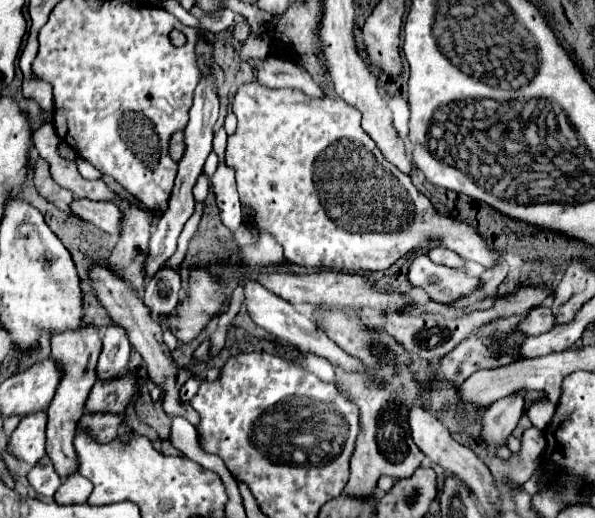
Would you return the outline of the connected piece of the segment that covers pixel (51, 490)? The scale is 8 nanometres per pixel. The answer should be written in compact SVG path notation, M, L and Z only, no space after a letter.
M44 456L30 472L28 472L28 482L30 486L42 496L42 498L52 498L56 494L56 488L60 486L60 478L54 472L54 466L48 456Z

